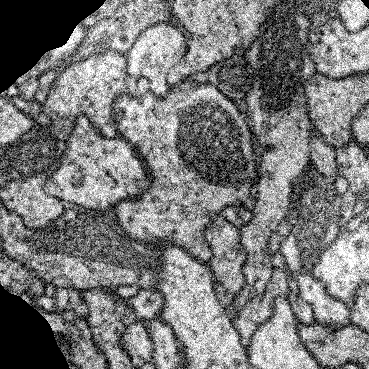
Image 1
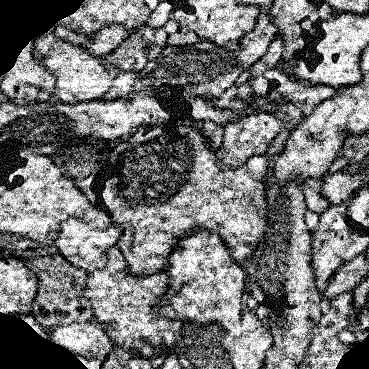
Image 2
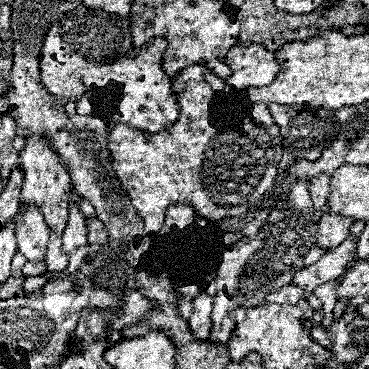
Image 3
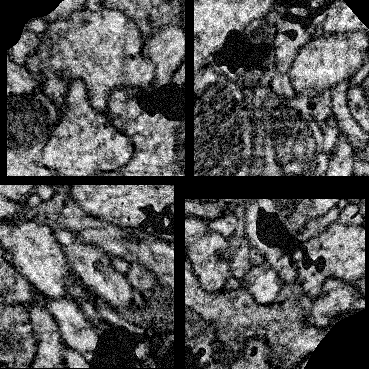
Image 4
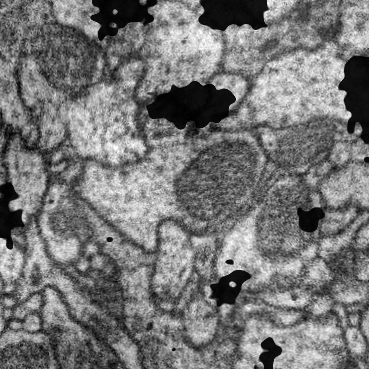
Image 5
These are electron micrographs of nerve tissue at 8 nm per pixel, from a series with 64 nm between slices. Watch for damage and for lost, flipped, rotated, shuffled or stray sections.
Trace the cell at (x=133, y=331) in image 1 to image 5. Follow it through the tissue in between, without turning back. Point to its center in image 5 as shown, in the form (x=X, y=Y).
(x=9, y=256)

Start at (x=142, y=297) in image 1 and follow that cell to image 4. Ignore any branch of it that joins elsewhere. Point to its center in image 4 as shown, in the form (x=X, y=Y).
(x=139, y=277)

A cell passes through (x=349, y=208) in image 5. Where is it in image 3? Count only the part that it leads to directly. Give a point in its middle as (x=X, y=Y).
(x=334, y=229)

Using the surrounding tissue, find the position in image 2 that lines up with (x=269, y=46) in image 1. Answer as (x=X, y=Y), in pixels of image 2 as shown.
(x=40, y=139)

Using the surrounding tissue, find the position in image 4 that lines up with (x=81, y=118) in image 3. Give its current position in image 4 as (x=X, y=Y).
(x=47, y=198)

